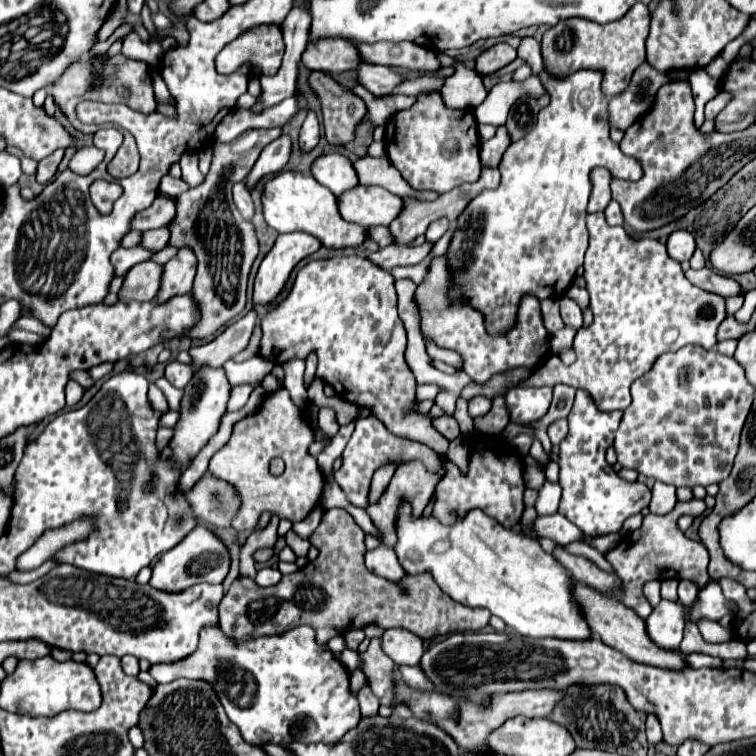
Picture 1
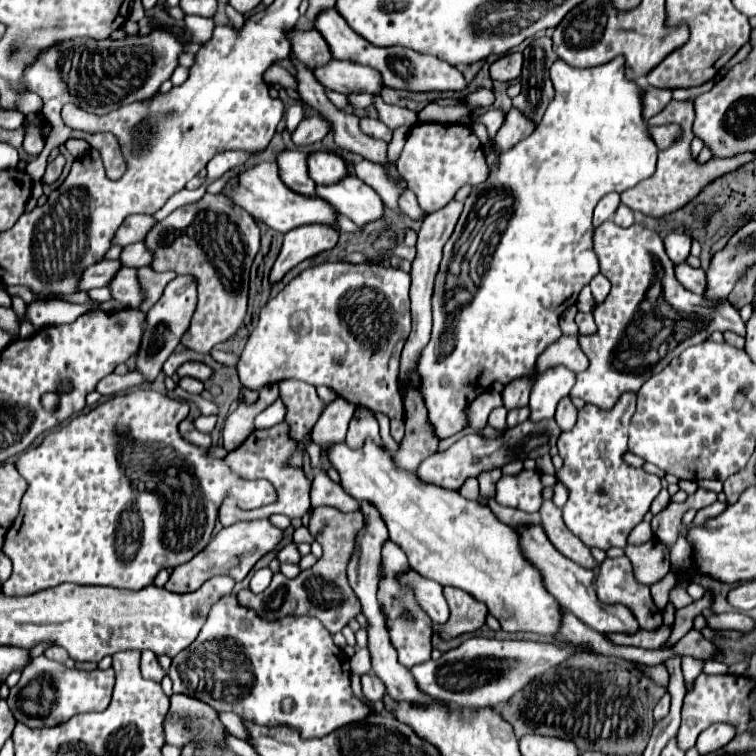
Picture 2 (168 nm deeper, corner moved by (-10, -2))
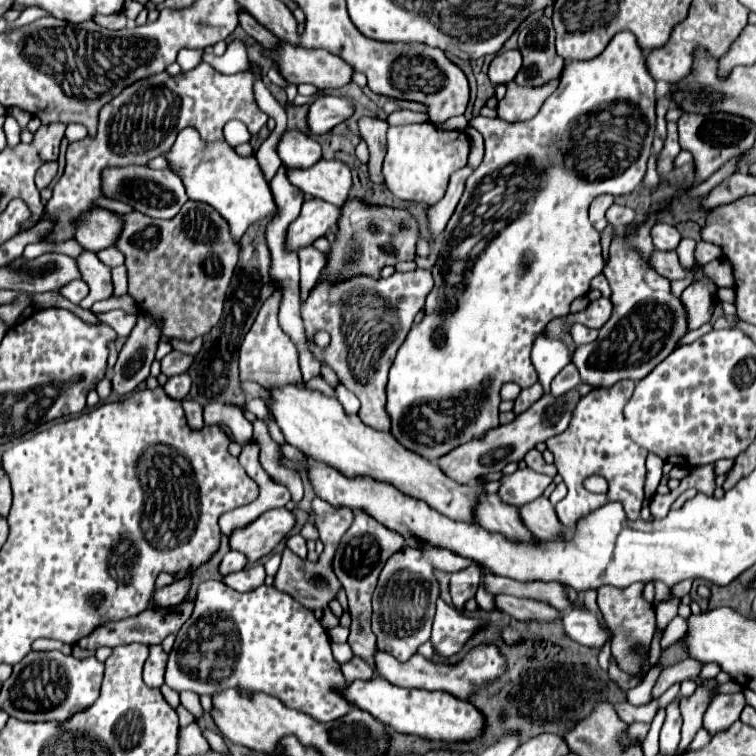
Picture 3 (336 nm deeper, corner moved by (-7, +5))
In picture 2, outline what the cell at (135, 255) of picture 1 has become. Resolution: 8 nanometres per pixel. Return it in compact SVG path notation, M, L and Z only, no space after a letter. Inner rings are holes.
M118 259L116 261L98 261L84 269L80 281L78 281L78 291L90 291L94 287L106 287L110 279L114 277L114 271L120 269Z

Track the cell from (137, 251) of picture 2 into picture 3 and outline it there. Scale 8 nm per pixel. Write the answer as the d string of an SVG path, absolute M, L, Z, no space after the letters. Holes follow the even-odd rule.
M115 246L105 248L105 250L99 250L97 256L99 256L99 260L103 264L107 264L111 268L123 265L123 252L119 252Z

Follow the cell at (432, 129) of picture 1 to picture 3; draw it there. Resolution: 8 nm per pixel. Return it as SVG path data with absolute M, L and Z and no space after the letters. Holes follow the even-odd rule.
M433 122L391 126L387 132L387 156L383 162L385 184L401 200L433 206L443 198L451 172L457 172L467 164L469 150L471 142L463 130L439 130Z

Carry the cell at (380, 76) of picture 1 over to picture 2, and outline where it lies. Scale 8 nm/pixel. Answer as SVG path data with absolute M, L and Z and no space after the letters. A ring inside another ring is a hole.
M330 59L326 65L312 69L312 73L322 87L344 93L344 95L376 93L382 89L378 71L374 71L372 67L364 67L360 63Z

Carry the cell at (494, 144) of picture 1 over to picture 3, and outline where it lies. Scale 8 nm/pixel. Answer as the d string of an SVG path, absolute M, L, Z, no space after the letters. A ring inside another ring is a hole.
M553 80L541 88L521 88L515 82L507 84L507 94L497 106L497 116L505 122L523 122L531 120L547 96L557 88L559 80Z

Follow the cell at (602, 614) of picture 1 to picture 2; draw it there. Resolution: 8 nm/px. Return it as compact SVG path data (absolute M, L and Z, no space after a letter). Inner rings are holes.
M526 525L526 527L514 527L520 537L522 555L526 561L530 561L532 567L536 567L542 575L542 583L546 591L560 603L560 607L566 607L566 611L574 613L582 623L586 623L590 629L608 633L608 631L638 631L638 625L634 623L634 615L626 611L626 607L606 607L604 603L598 603L596 589L594 589L594 571L584 569L570 559L562 557L554 545L546 539L546 533L540 525Z

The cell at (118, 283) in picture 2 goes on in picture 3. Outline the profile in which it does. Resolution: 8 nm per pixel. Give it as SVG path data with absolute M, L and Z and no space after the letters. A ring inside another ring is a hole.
M83 252L77 258L83 280L89 284L89 296L81 302L81 308L91 308L97 300L105 300L113 296L111 284L111 268L103 264L95 252Z

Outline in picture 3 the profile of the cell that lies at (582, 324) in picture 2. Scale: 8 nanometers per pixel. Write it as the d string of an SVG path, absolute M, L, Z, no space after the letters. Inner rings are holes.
M573 324L571 334L573 334L573 340L575 340L577 346L589 344L589 342L593 342L597 338L597 330L595 328L587 328L583 324Z

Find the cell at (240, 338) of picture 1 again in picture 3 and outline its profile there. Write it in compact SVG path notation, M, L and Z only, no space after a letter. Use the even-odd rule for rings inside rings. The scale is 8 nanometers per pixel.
M171 352L161 360L161 372L167 376L177 376L177 374L187 372L191 364L193 364L193 356L183 354L183 352Z

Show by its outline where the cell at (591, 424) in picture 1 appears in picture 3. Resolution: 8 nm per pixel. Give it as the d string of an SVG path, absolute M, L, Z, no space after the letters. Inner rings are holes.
M621 380L611 388L591 390L575 406L567 430L547 440L547 448L555 456L557 472L567 484L567 496L561 502L557 502L557 516L567 532L575 528L577 520L581 520L583 516L587 516L595 508L601 508L607 502L621 502L623 510L627 512L627 518L639 520L643 504L643 486L647 478L647 468L645 468L647 450L637 446L629 438L623 420L623 406L631 398L633 390L635 390L633 380ZM591 474L599 474L609 482L607 494L591 494L583 488L583 480Z

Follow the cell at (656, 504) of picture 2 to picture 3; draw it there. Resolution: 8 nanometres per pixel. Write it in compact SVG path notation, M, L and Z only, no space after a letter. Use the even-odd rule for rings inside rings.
M649 453L646 458L647 478L645 481L645 497L651 499L662 479L664 462L655 454Z

